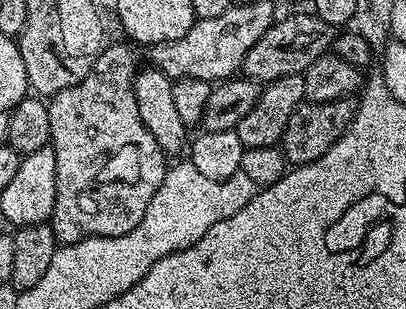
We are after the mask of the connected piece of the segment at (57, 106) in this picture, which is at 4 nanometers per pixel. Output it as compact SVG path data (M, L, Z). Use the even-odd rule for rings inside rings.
M123 43L104 46L93 69L81 82L69 89L61 89L50 96L47 103L51 130L49 145L57 161L57 197L49 226L56 240L63 245L79 243L95 235L121 237L137 229L137 225L141 225L141 217L145 217L145 209L149 209L149 201L153 201L153 193L157 193L167 175L168 160L157 141L148 135L145 121L141 121L141 113L137 113L136 48Z

